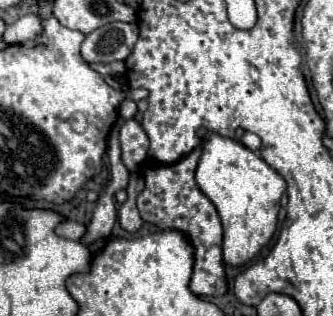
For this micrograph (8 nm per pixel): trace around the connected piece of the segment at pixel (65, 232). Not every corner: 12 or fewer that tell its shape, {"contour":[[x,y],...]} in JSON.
{"contour":[[64,220],[56,226],[56,234],[80,240],[86,226]]}

